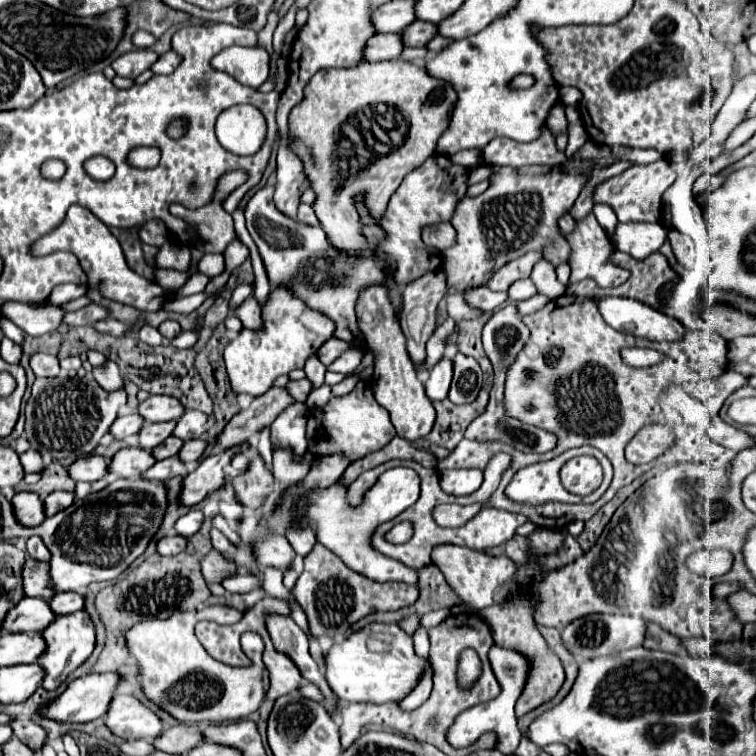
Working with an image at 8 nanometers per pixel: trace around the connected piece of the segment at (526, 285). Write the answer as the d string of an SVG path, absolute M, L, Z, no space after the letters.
M525 279L525 281L517 281L509 287L509 301L511 303L521 303L529 297L533 297L537 293L537 287L533 285L531 279Z

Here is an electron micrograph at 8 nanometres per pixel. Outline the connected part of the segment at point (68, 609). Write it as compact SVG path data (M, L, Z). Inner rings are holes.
M57 593L49 601L49 605L51 605L51 609L57 615L69 615L69 613L75 613L75 611L85 607L85 595L79 595L79 593Z

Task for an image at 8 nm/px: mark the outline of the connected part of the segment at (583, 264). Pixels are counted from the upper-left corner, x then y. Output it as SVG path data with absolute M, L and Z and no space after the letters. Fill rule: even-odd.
M589 213L585 219L577 221L573 233L563 235L563 237L569 241L569 247L571 247L571 257L569 257L571 283L579 283L579 281L591 277L591 279L597 281L599 287L617 287L617 285L621 285L629 279L631 273L627 269L619 269L617 265L611 263L611 255L615 251L615 245L611 243L609 235L601 229L601 225L597 223L593 213Z

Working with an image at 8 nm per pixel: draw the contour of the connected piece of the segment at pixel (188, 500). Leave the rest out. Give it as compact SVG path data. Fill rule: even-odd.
M241 445L241 447L233 447L227 449L225 453L219 455L211 455L207 459L201 461L201 465L189 473L183 481L183 491L181 491L181 505L185 507L193 507L199 501L203 501L211 491L217 491L225 485L225 465L231 463L233 455L239 451L249 449L249 445Z

